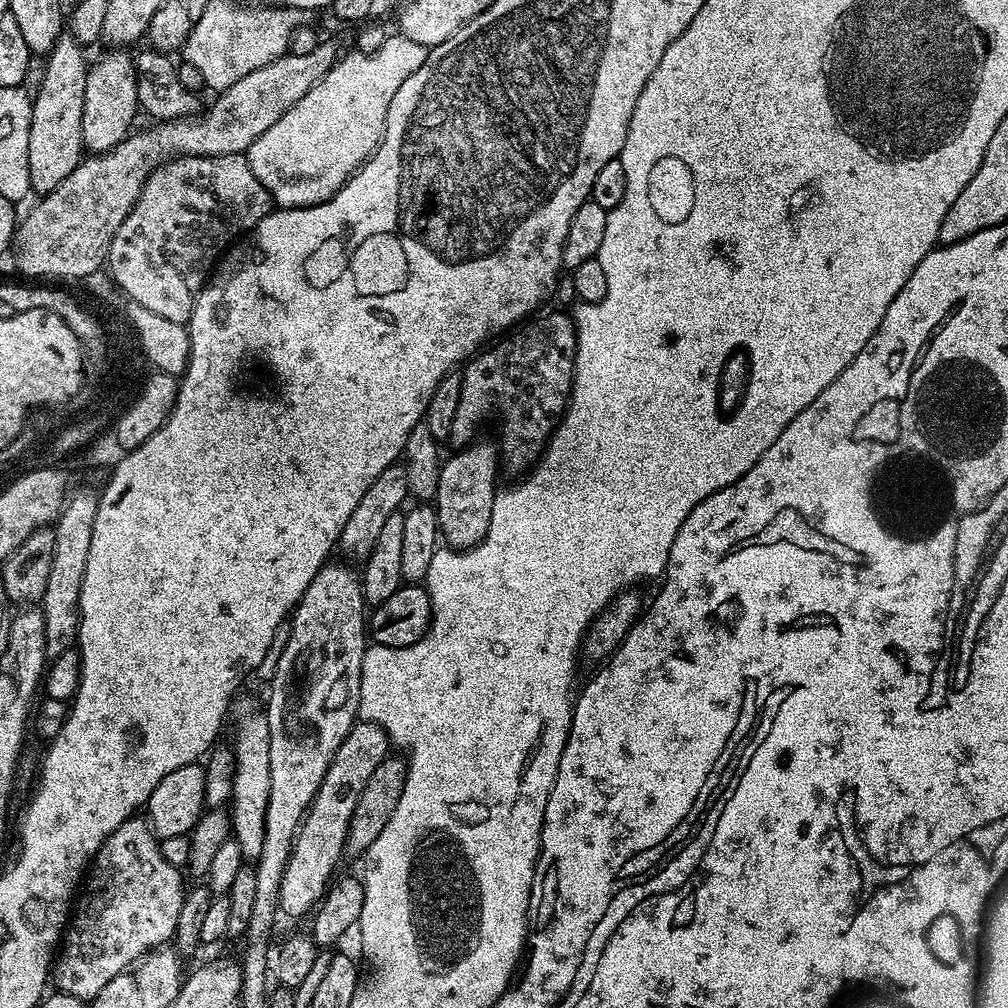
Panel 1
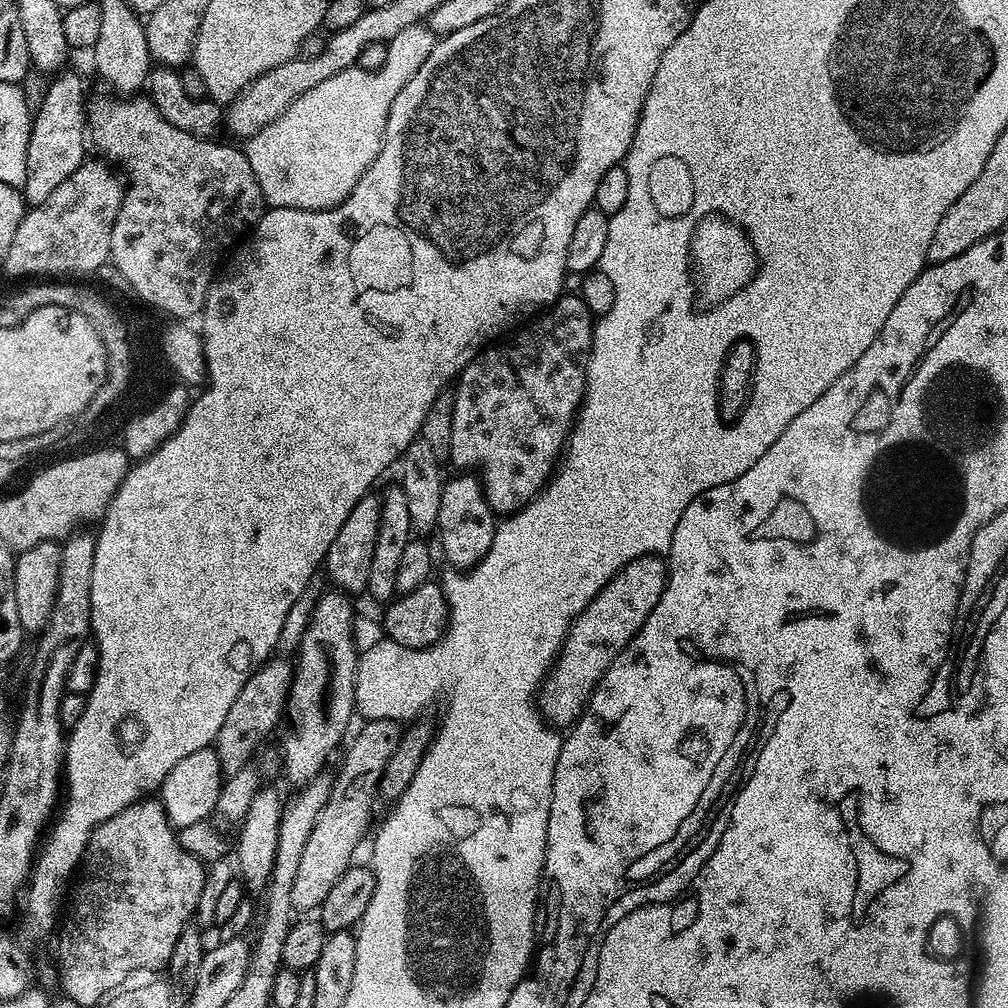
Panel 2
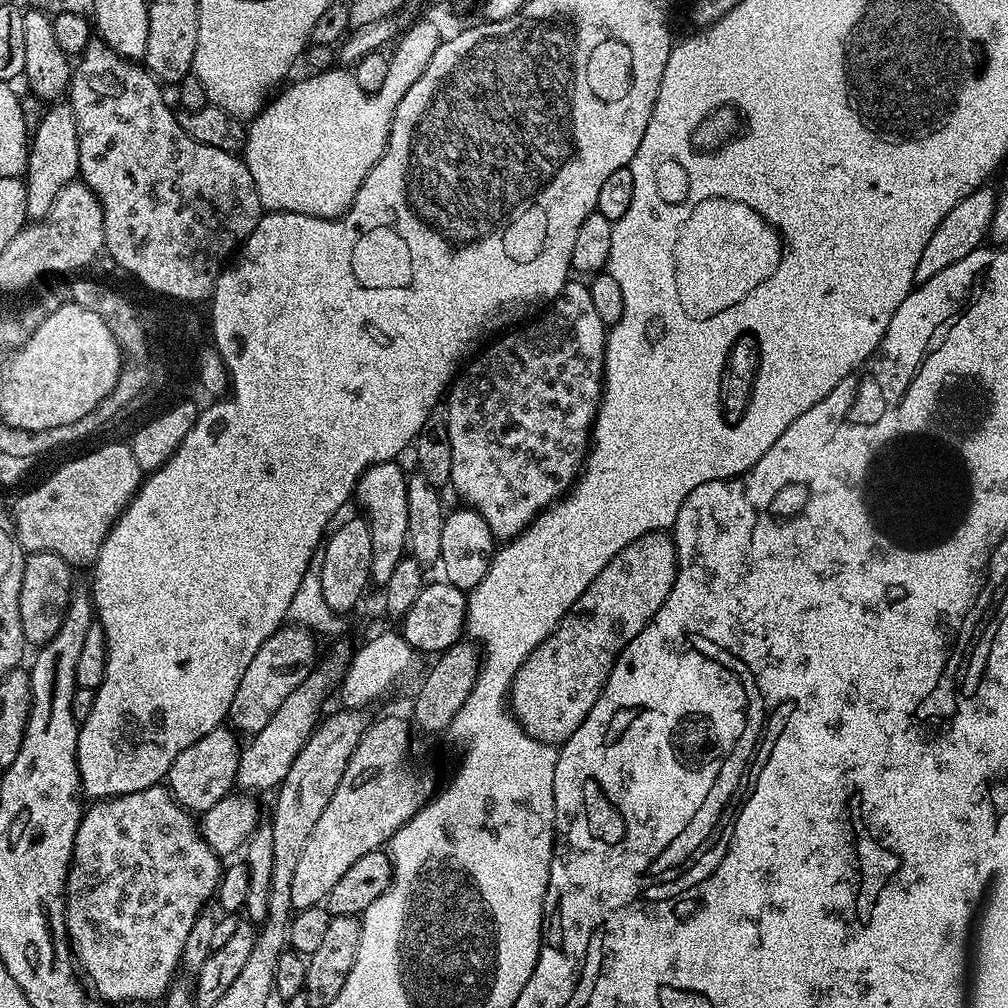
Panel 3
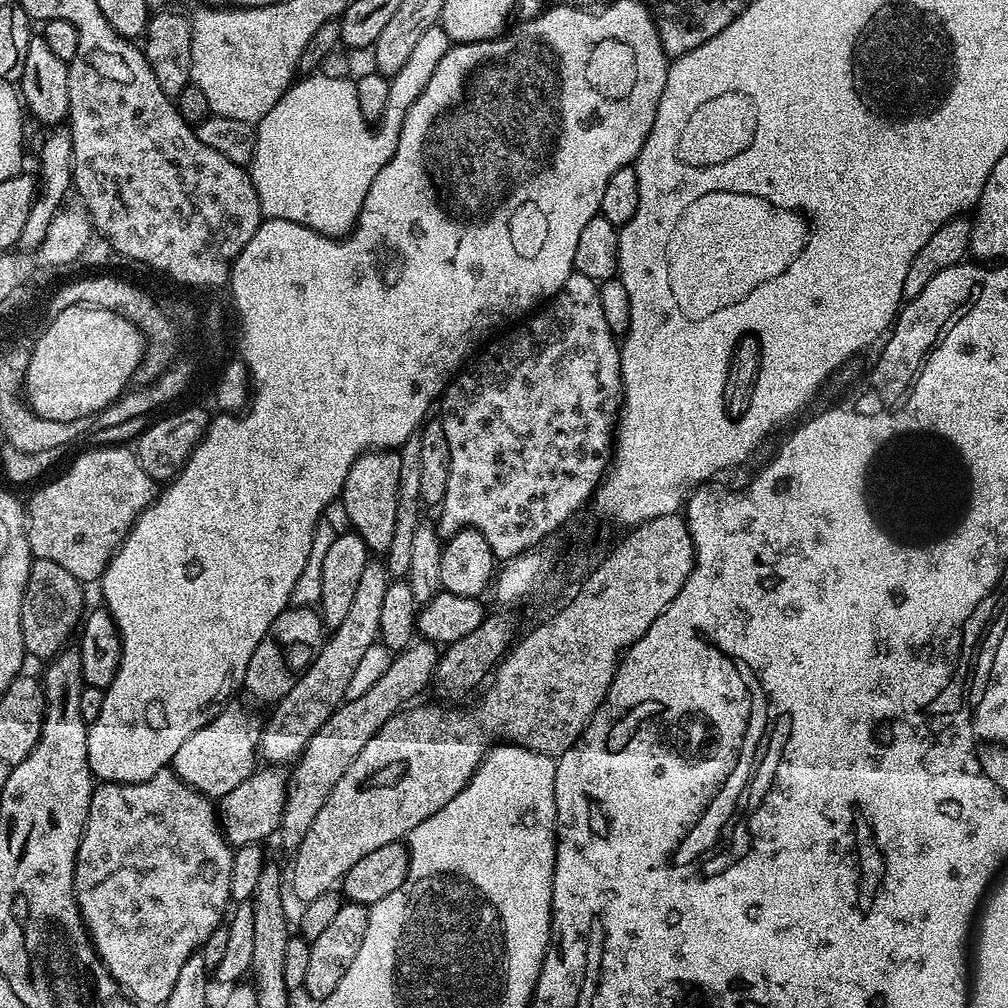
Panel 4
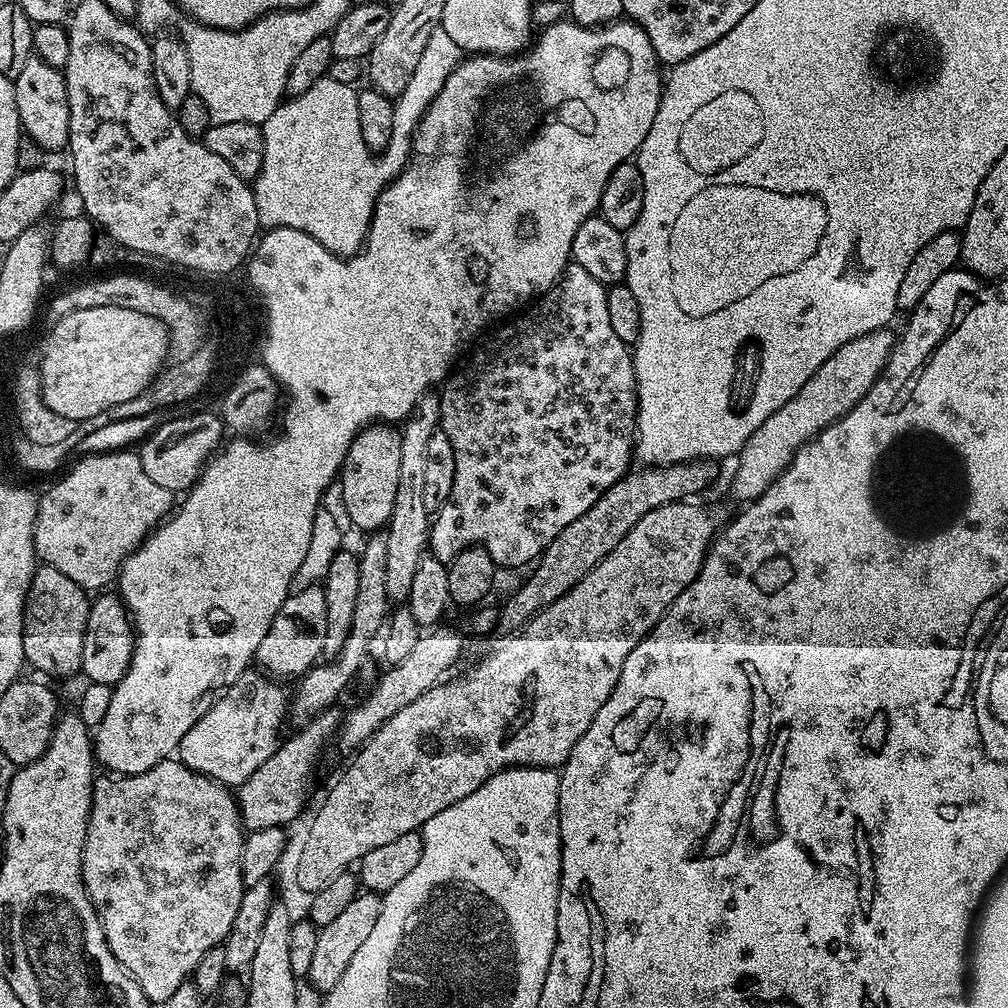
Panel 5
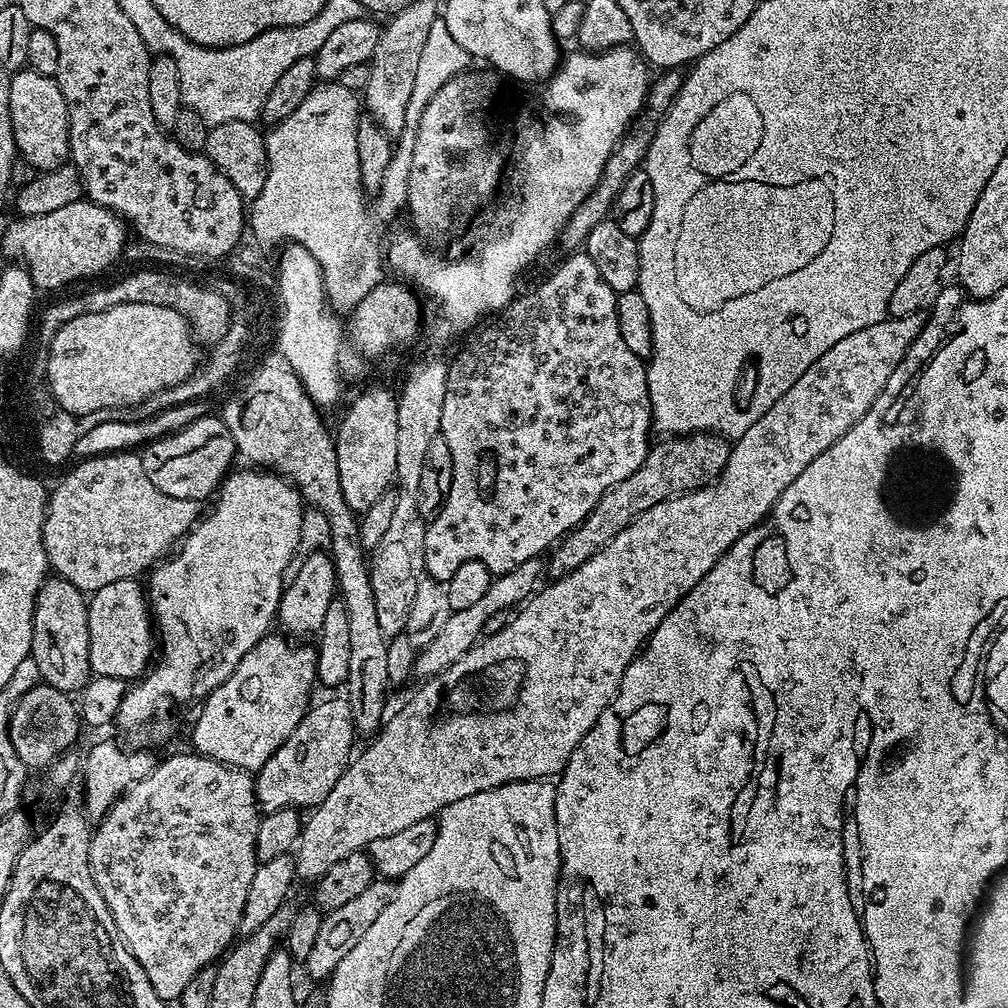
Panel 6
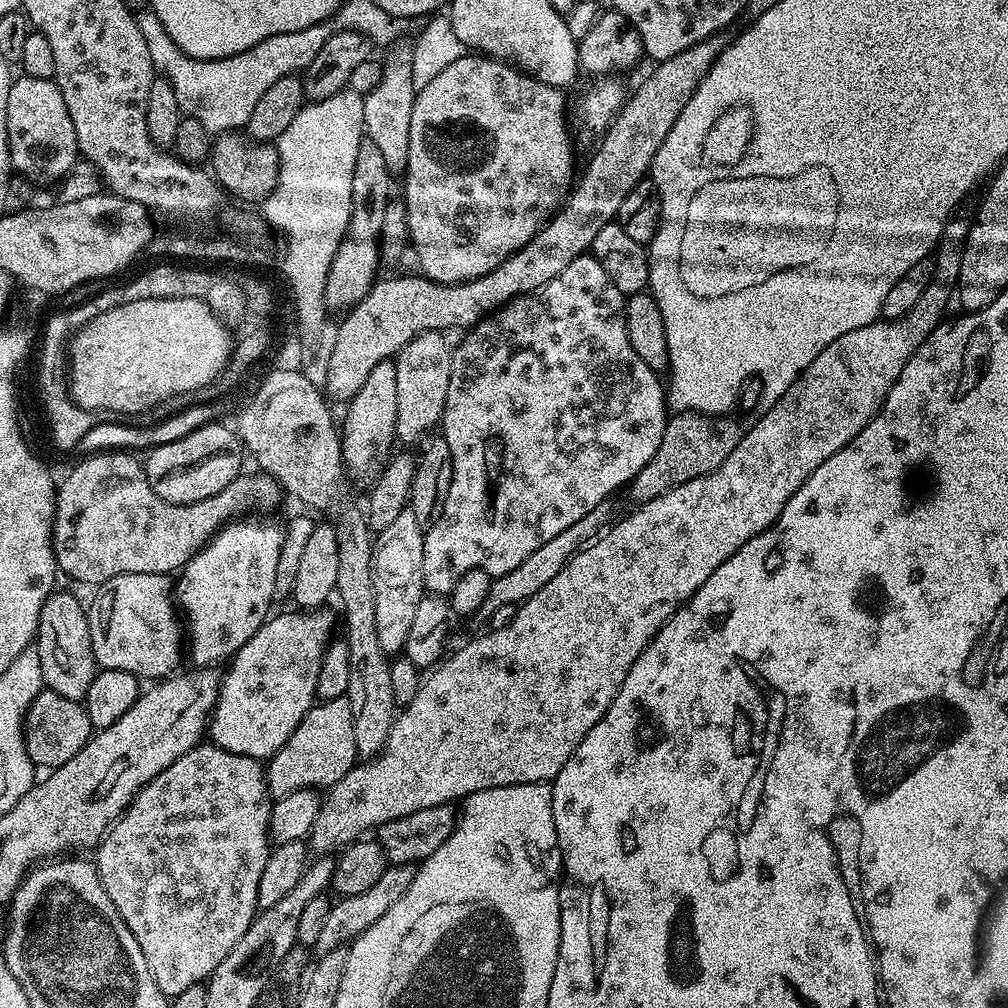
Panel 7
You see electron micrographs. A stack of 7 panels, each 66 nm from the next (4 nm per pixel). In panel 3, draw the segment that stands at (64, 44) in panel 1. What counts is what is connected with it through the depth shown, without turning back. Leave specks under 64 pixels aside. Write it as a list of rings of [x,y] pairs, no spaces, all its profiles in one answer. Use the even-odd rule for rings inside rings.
[[[56,102],[51,105],[52,108],[40,120],[40,125],[35,125],[34,131],[30,136],[28,146],[28,167],[26,169],[26,214],[28,220],[35,222],[41,220],[46,214],[50,214],[50,206],[62,194],[62,190],[67,184],[73,183],[80,175],[80,159],[78,158],[78,126],[74,118],[74,110],[71,103]]]

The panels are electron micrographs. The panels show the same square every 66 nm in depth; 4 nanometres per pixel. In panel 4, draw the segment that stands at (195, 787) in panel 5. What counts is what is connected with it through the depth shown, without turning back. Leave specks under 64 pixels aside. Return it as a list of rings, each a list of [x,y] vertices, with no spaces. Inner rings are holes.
[[[171,770],[154,774],[154,778],[137,784],[105,784],[100,782],[93,787],[90,810],[74,866],[74,894],[80,912],[84,915],[84,923],[88,926],[88,935],[92,938],[92,945],[95,946],[96,953],[100,955],[100,961],[106,965],[108,973],[137,1005],[156,1004],[156,1006],[163,1006],[166,998],[170,998],[170,990],[174,990],[174,982],[178,982],[178,974],[182,970],[186,958],[193,956],[204,945],[206,938],[210,938],[210,934],[215,928],[221,927],[232,900],[230,870],[232,869],[233,851],[233,845],[229,844],[224,832],[220,829],[217,805],[209,797],[194,791],[190,785],[178,779],[175,772]]]

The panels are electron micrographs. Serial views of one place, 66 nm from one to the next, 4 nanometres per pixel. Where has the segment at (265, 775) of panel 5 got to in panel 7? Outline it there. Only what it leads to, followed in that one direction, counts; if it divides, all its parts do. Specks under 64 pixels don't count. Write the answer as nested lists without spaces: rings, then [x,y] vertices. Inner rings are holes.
[[[347,696],[320,700],[298,722],[298,730],[267,761],[268,791],[279,798],[294,790],[327,790],[342,779],[357,763],[354,746],[354,710]]]

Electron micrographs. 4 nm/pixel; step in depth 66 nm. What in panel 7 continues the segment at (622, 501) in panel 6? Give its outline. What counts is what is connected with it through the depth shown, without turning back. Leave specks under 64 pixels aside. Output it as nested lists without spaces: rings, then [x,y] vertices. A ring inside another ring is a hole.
[[[680,412],[673,415],[662,434],[658,450],[654,450],[654,458],[650,458],[650,462],[646,462],[632,483],[627,485],[626,493],[633,500],[631,503],[636,506],[645,504],[674,486],[682,486],[682,482],[690,482],[718,470],[718,466],[730,458],[734,446],[738,446],[745,434],[745,429],[740,428],[739,422],[731,420],[732,418],[728,414],[707,416],[701,412]]]

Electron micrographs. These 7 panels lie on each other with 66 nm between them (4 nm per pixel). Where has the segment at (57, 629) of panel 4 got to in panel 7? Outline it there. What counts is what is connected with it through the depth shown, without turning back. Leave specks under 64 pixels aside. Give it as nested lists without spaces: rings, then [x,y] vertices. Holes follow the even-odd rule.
[[[53,590],[42,606],[34,647],[42,666],[45,689],[54,694],[62,694],[62,698],[82,702],[98,671],[94,646],[90,642],[88,614],[85,605],[80,605],[80,600],[74,593],[60,591]]]

